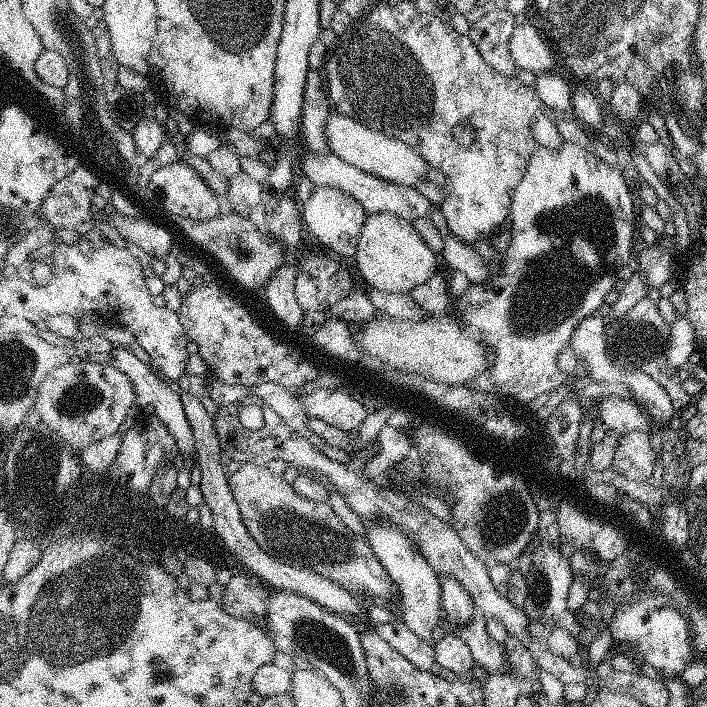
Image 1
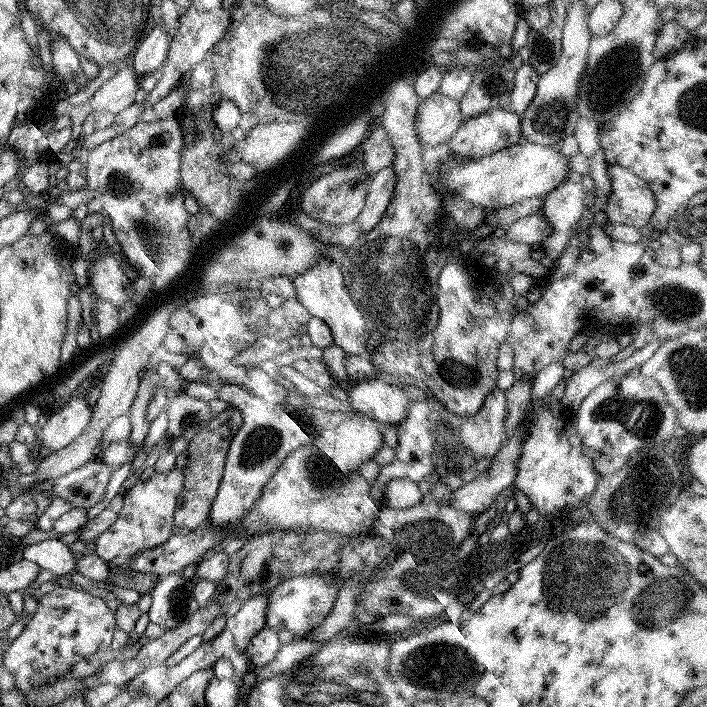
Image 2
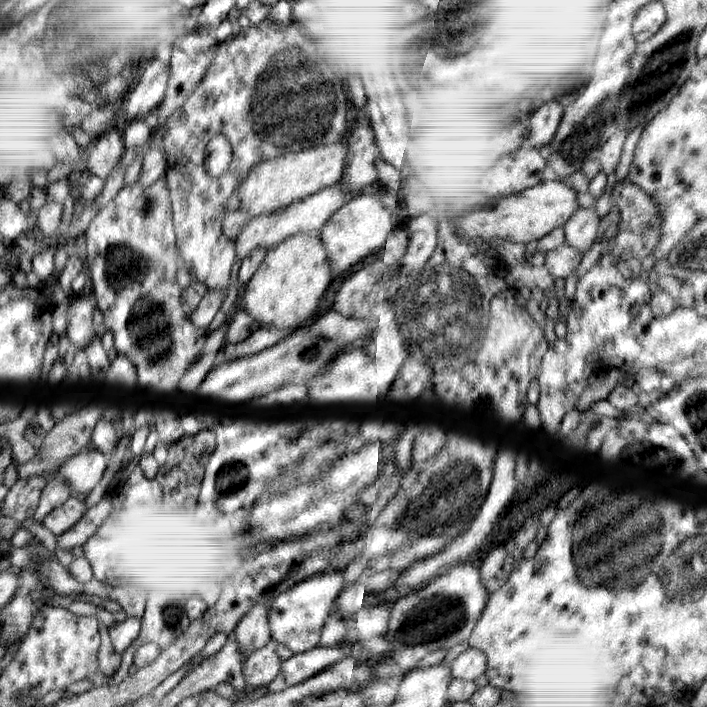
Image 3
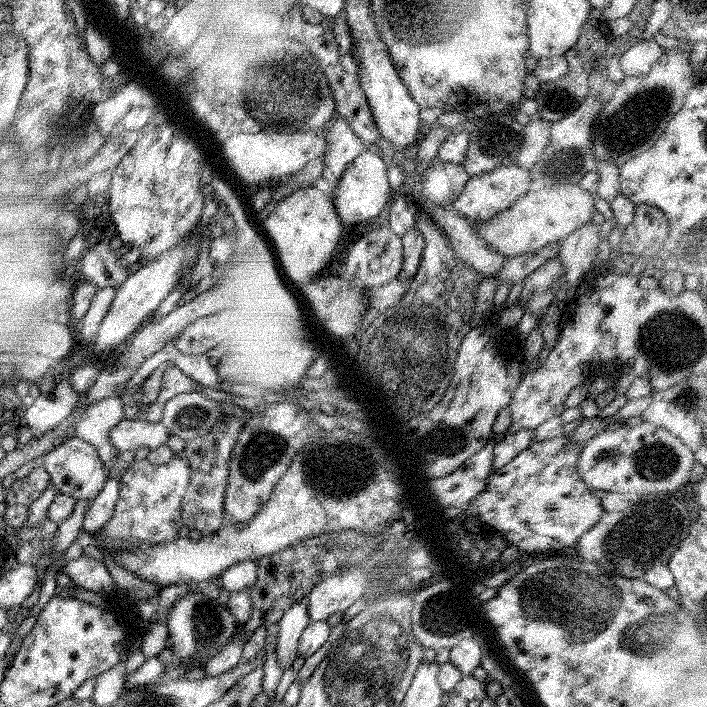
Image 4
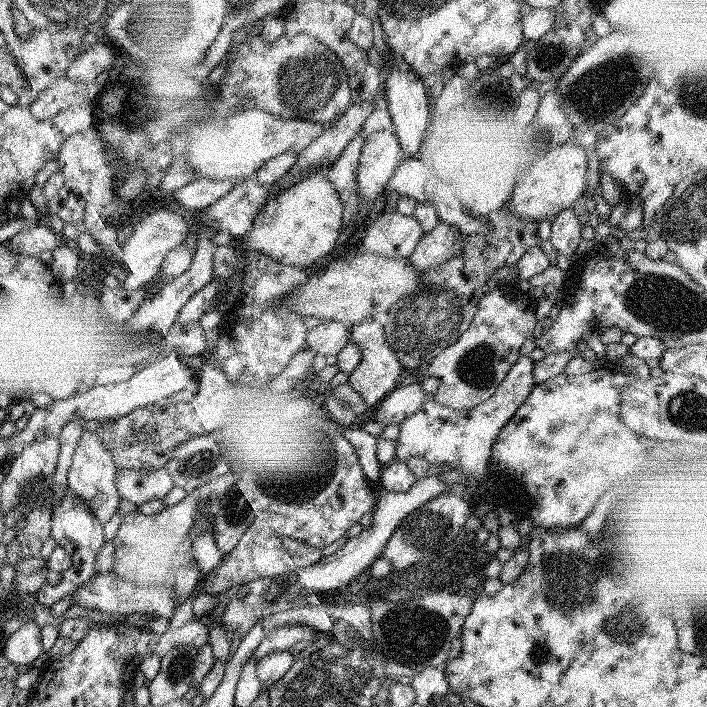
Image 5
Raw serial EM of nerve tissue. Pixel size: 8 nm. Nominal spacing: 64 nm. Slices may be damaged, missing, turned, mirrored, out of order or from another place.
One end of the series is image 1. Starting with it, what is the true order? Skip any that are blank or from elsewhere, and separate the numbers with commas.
1, 3, 2, 4, 5

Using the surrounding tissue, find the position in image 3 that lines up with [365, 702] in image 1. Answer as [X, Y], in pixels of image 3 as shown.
[373, 681]

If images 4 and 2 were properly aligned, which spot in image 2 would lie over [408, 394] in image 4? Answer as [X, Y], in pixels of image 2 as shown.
[404, 313]

